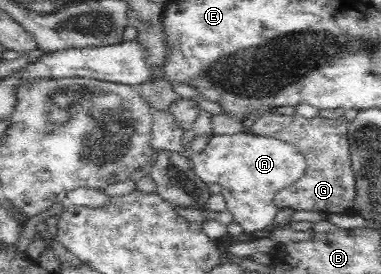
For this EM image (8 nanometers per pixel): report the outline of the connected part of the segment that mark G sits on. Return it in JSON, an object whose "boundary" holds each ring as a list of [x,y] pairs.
{"boundary":[[[263,114],[263,116],[255,117],[255,123],[250,128],[250,132],[255,135],[265,135],[278,138],[283,142],[295,145],[303,157],[305,157],[305,173],[290,186],[278,191],[275,195],[274,202],[278,210],[291,208],[293,211],[306,210],[307,212],[324,212],[328,214],[354,214],[352,212],[353,205],[356,204],[357,196],[357,180],[353,173],[352,162],[350,161],[350,142],[348,137],[347,120],[344,116],[337,120],[329,120],[329,118],[320,118],[319,116],[311,118],[303,118],[301,116],[281,116],[281,114]]]}

